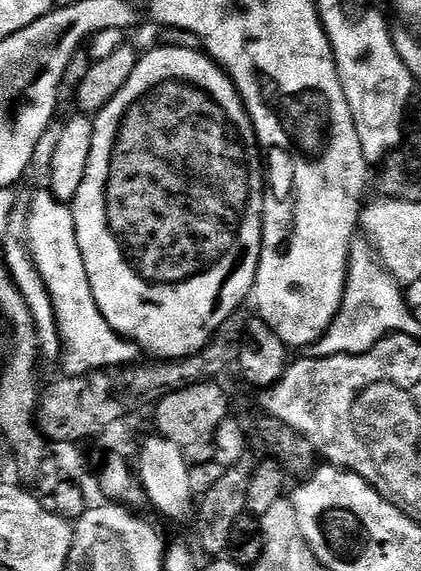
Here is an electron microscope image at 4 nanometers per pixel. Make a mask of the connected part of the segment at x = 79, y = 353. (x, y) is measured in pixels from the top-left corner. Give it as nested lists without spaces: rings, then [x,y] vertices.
[[[51,190],[38,192],[28,207],[25,234],[32,260],[35,261],[54,305],[56,327],[60,331],[62,344],[63,370],[70,375],[84,375],[87,371],[135,364],[138,359],[136,344],[128,342],[107,323],[94,301],[86,265],[78,247],[71,206],[54,198]]]

